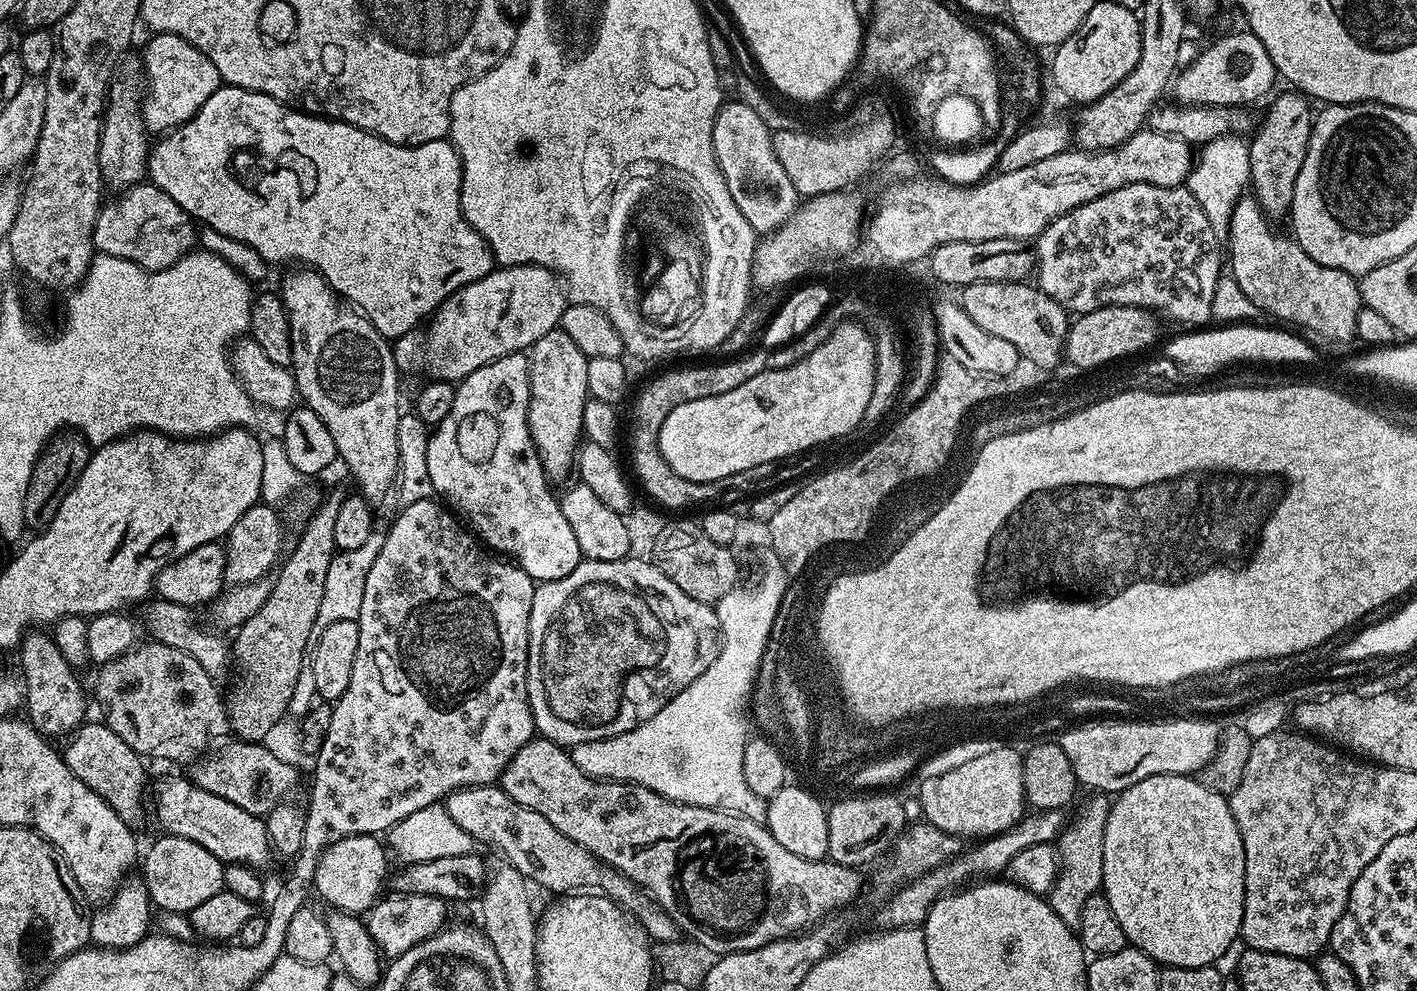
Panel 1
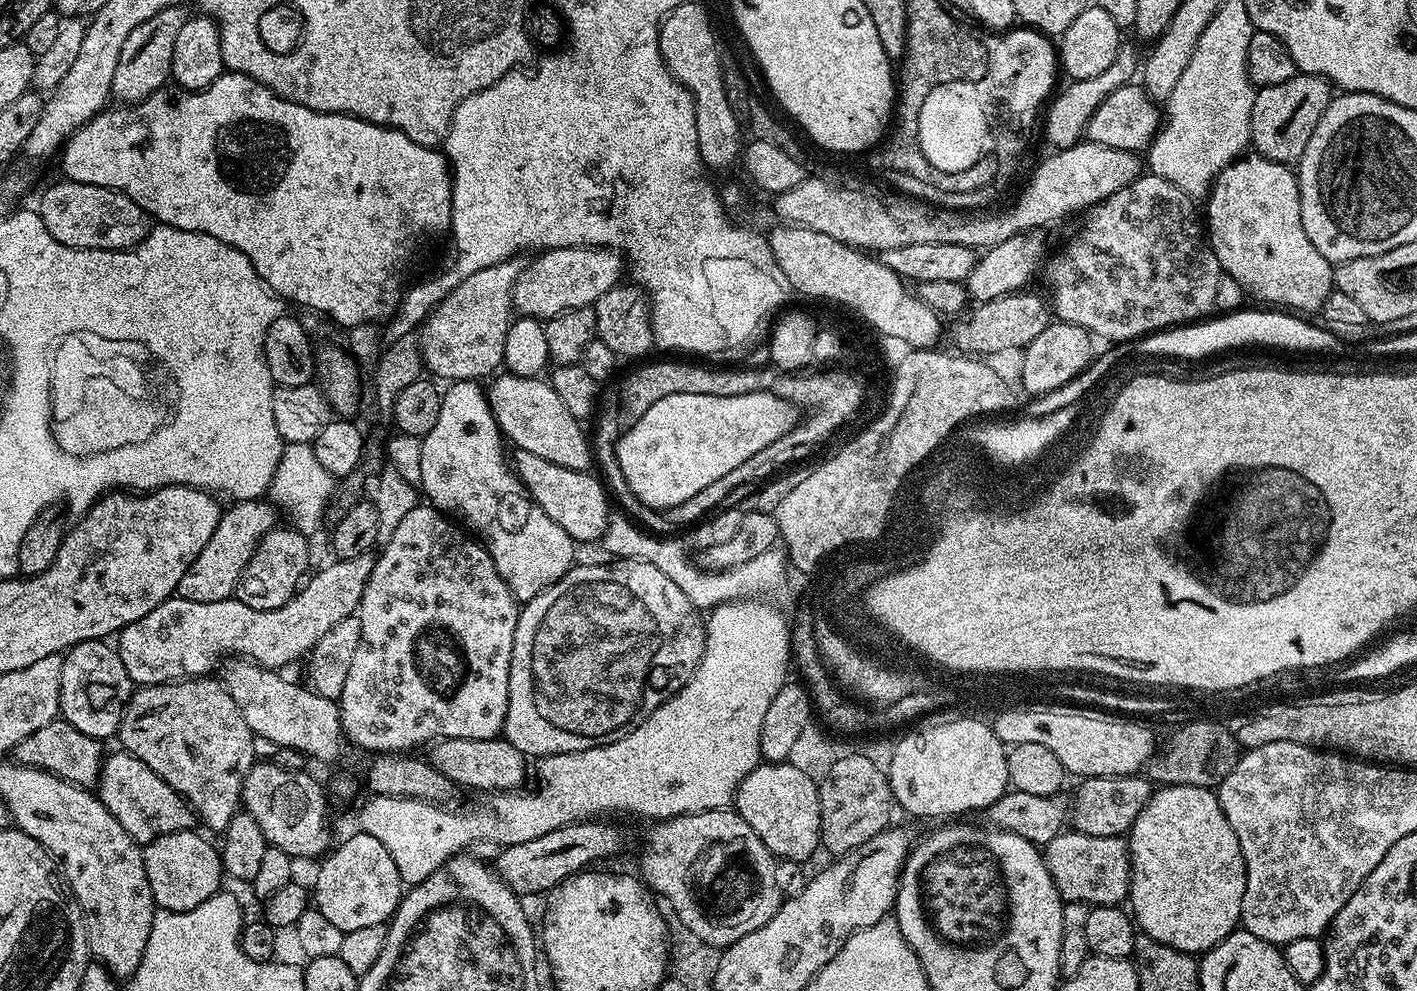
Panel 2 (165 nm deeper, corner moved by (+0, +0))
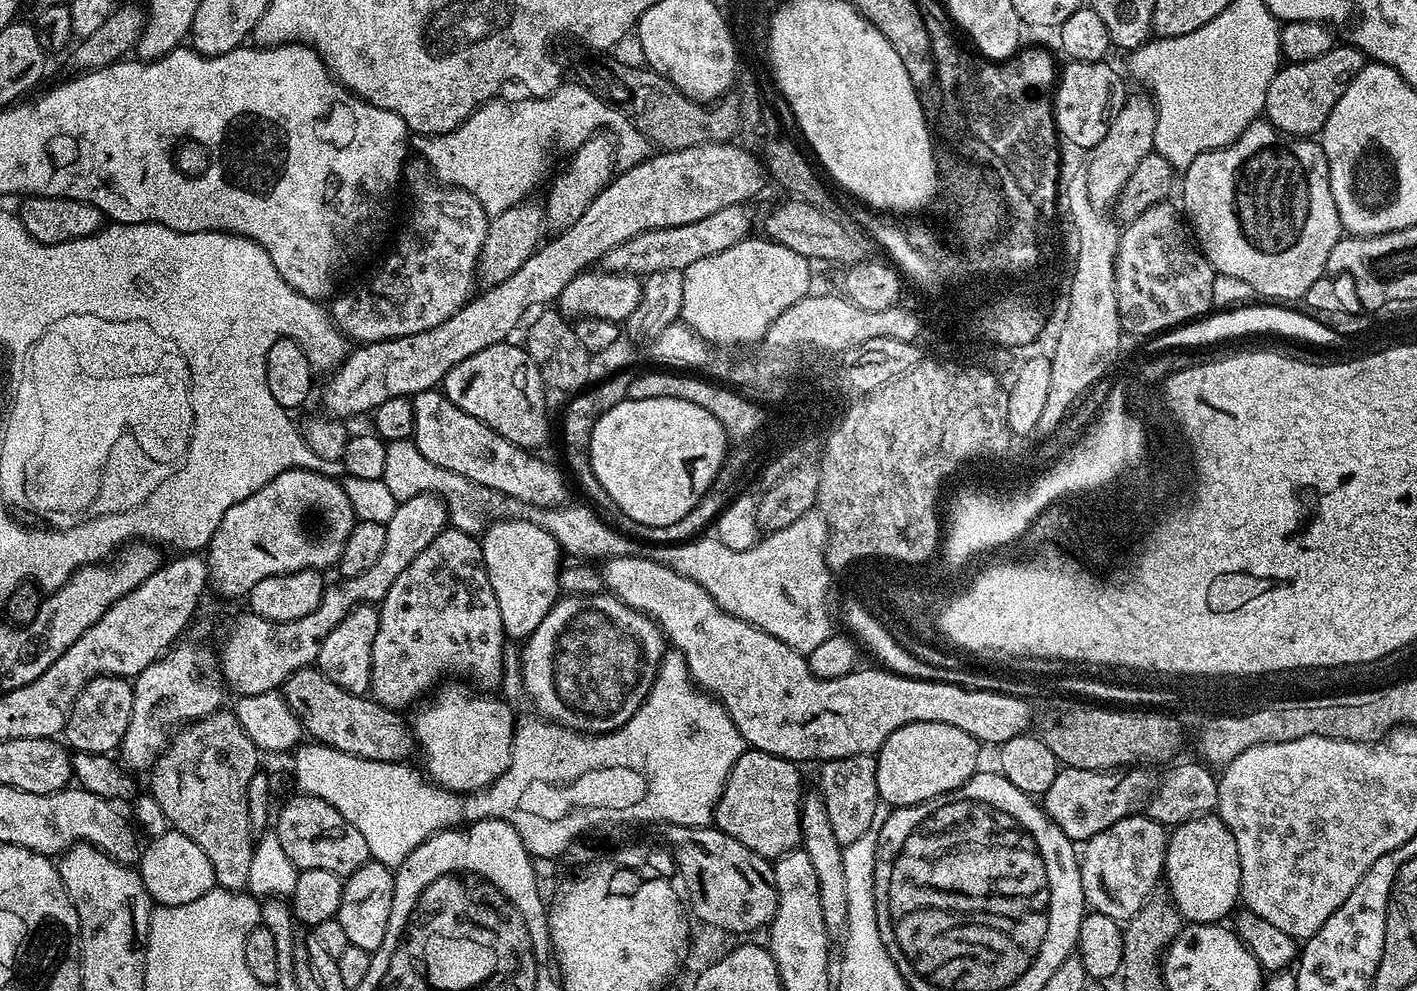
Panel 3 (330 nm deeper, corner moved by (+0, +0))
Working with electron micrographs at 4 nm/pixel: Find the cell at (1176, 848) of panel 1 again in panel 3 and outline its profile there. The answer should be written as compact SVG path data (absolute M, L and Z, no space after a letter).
M1219 815L1194 817L1171 829L1162 876L1166 884L1168 880L1168 895L1188 924L1227 921L1227 916L1231 917L1241 903L1242 866L1238 858L1238 842L1234 842L1234 834L1230 834Z

